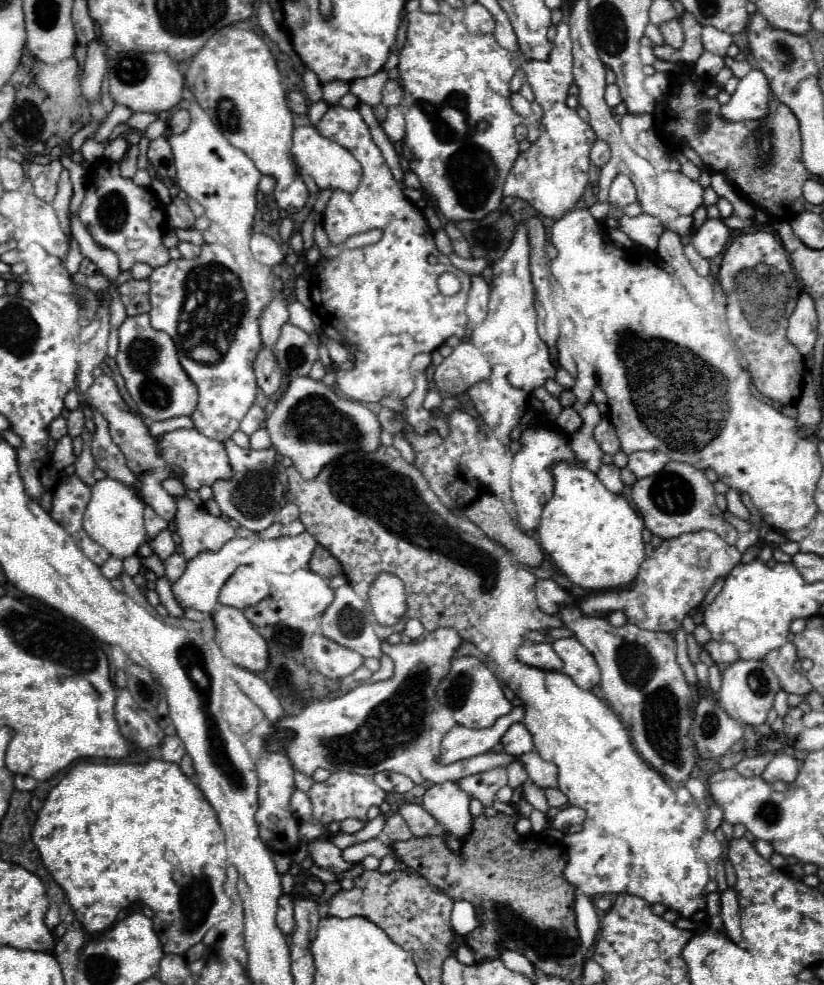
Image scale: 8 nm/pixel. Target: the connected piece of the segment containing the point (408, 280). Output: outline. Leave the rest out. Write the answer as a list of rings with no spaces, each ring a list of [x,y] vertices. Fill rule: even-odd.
[[[330,106],[328,112],[318,122],[318,132],[346,150],[352,152],[352,156],[360,162],[364,176],[356,192],[332,192],[330,202],[324,212],[324,228],[332,244],[344,242],[348,236],[368,232],[372,228],[382,230],[382,238],[366,248],[358,250],[344,250],[336,258],[322,256],[316,266],[310,268],[310,298],[314,302],[314,310],[322,316],[324,322],[328,322],[332,328],[336,328],[346,344],[354,344],[354,368],[352,370],[338,370],[336,372],[336,384],[344,398],[356,400],[362,404],[378,402],[386,396],[392,398],[406,398],[414,390],[414,376],[410,372],[410,362],[418,352],[434,352],[440,344],[444,344],[450,336],[462,338],[466,334],[466,296],[470,290],[470,276],[460,272],[450,264],[450,258],[440,254],[434,244],[434,232],[430,232],[430,226],[424,222],[424,214],[402,194],[400,184],[394,180],[388,164],[384,162],[378,146],[372,142],[370,132],[356,108],[342,108],[342,106]],[[428,254],[438,256],[436,264],[428,264]],[[444,272],[452,272],[462,282],[462,292],[454,296],[444,296],[438,290],[438,276]]]

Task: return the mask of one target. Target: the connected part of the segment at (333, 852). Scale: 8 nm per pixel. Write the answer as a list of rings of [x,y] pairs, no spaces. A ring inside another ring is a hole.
[[[314,840],[314,842],[308,844],[308,852],[310,852],[314,864],[320,866],[320,868],[332,870],[336,874],[342,874],[342,872],[352,870],[352,864],[342,858],[342,850],[336,848],[332,842]]]

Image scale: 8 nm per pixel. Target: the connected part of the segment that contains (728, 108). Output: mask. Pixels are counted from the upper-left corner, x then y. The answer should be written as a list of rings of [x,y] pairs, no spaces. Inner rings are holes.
[[[750,70],[740,82],[730,102],[720,108],[720,116],[728,122],[760,120],[768,114],[770,86],[760,70]]]

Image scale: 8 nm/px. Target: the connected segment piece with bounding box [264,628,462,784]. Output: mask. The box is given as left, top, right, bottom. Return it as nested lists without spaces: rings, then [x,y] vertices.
[[[438,628],[424,636],[424,640],[416,644],[390,644],[388,640],[382,642],[382,652],[388,656],[396,656],[396,672],[394,678],[376,682],[376,684],[362,684],[354,690],[346,692],[344,696],[326,698],[326,700],[314,700],[304,706],[304,710],[296,716],[282,716],[274,722],[274,732],[266,736],[268,746],[264,750],[268,752],[282,752],[288,756],[292,766],[312,776],[314,770],[326,768],[330,772],[346,770],[352,774],[368,776],[372,778],[378,772],[398,772],[408,778],[412,778],[416,784],[426,784],[418,774],[410,774],[412,770],[412,756],[422,746],[422,738],[426,732],[426,718],[436,706],[436,686],[438,682],[448,674],[450,660],[460,646],[462,638],[452,628]]]

